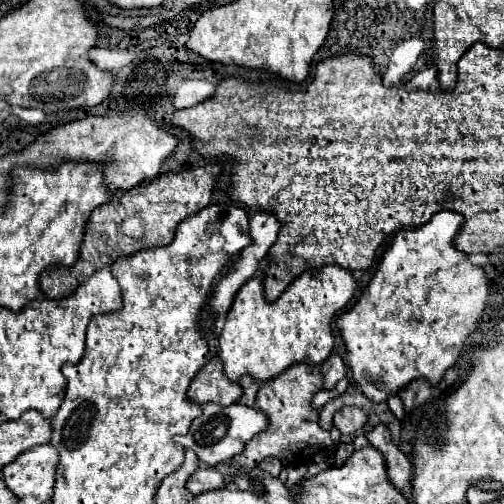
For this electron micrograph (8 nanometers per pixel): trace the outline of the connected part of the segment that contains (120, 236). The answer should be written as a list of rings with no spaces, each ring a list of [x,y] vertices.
[[[209,163],[205,167],[197,169],[185,169],[179,173],[161,173],[159,177],[151,179],[149,183],[143,183],[127,193],[123,197],[113,199],[101,207],[97,207],[87,225],[87,233],[81,245],[79,261],[75,267],[67,269],[51,269],[41,275],[41,287],[43,293],[49,299],[61,299],[73,293],[75,287],[79,287],[83,281],[87,281],[95,271],[111,265],[117,257],[133,255],[139,249],[149,247],[163,247],[173,241],[175,227],[189,215],[201,211],[209,205],[215,181],[221,173],[221,163]]]

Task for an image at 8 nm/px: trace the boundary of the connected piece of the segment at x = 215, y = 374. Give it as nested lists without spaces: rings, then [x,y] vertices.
[[[213,357],[203,369],[199,369],[199,373],[189,385],[187,395],[191,401],[201,405],[209,401],[231,405],[243,395],[243,387],[237,381],[231,381],[223,371],[221,359]]]

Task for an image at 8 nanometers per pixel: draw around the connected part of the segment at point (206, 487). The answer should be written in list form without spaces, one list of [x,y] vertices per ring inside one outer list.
[[[199,467],[187,481],[187,489],[193,495],[199,495],[203,491],[215,491],[215,489],[223,489],[227,485],[225,477],[217,471],[217,469],[209,469],[209,467]]]

